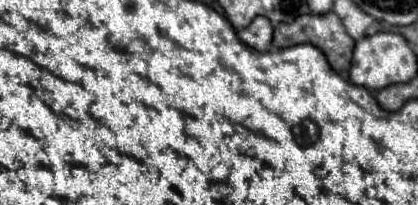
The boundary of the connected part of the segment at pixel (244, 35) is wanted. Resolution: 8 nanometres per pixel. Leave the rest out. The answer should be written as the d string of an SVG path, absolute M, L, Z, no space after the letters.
M258 16L258 18L252 20L252 24L248 28L238 30L238 36L250 48L254 48L258 52L266 52L266 50L272 48L274 28L272 28L270 20L266 20L266 16Z

